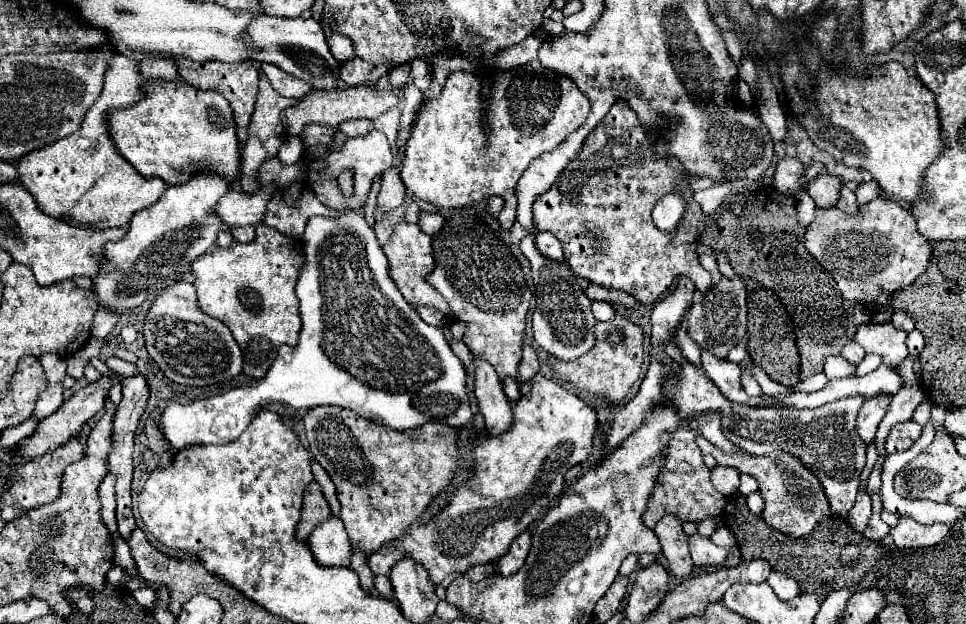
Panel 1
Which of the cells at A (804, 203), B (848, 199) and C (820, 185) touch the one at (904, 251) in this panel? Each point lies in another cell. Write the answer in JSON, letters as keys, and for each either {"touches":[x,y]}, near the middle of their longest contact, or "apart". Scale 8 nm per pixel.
{"A":{"touches":[813,218]},"B":{"touches":[847,213]},"C":{"touches":[826,208]}}

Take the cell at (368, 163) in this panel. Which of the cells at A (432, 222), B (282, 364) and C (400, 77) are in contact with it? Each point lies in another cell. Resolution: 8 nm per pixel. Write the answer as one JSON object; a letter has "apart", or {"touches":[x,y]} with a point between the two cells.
{"A":"apart","B":{"touches":[352,209]},"C":"apart"}

